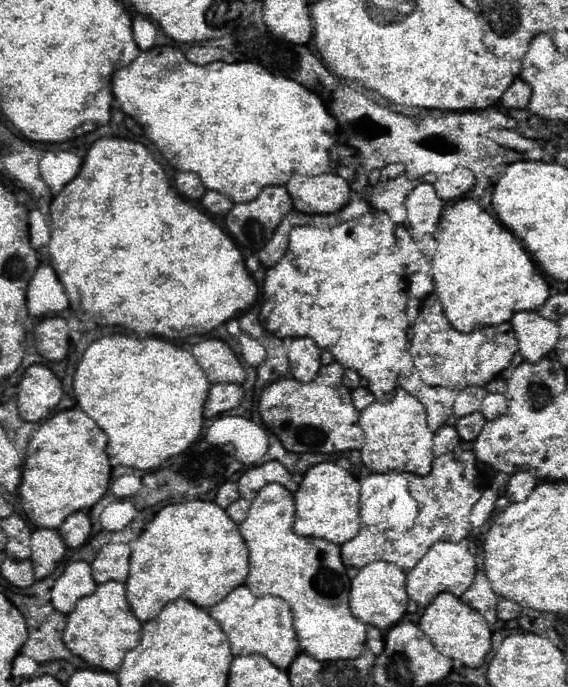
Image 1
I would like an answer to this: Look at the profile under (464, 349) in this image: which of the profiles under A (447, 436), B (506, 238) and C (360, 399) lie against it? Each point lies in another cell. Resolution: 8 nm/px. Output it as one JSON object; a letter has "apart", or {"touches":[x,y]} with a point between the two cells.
{"A":"apart","B":{"touches":[462,330]},"C":"apart"}

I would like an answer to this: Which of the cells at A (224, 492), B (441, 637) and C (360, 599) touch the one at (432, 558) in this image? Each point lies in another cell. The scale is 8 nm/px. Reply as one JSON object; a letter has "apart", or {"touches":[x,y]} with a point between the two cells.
{"A":"apart","B":{"touches":[441,591]},"C":{"touches":[405,587]}}

